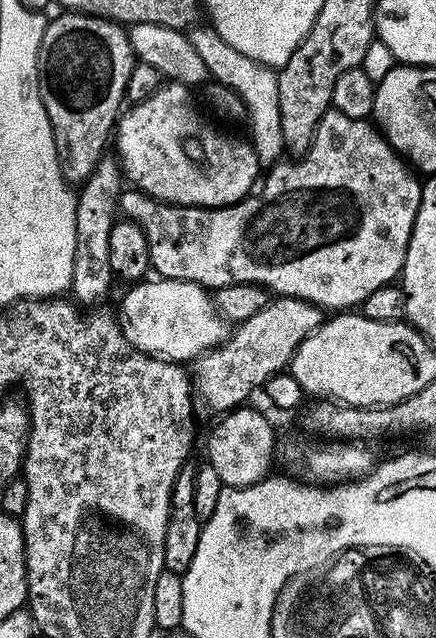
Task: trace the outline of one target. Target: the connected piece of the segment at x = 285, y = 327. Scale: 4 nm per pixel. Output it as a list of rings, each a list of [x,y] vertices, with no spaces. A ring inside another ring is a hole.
[[[273,296],[258,315],[250,315],[250,319],[239,322],[231,330],[229,337],[216,349],[211,349],[207,353],[201,354],[194,361],[194,366],[190,376],[194,382],[195,392],[216,412],[216,415],[223,415],[237,407],[243,406],[244,401],[252,392],[259,390],[276,373],[283,373],[291,366],[292,357],[296,353],[296,348],[326,319],[319,305],[303,301],[297,297]]]

